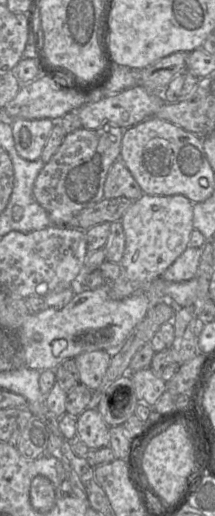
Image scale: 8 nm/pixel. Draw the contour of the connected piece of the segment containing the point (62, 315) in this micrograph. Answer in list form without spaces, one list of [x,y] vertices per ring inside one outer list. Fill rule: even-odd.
[[[106,282],[96,290],[80,289],[63,308],[46,308],[28,315],[23,321],[18,330],[23,366],[38,371],[55,370],[63,361],[84,352],[119,351],[150,308],[151,301],[142,290],[125,299],[114,300],[109,296]]]

